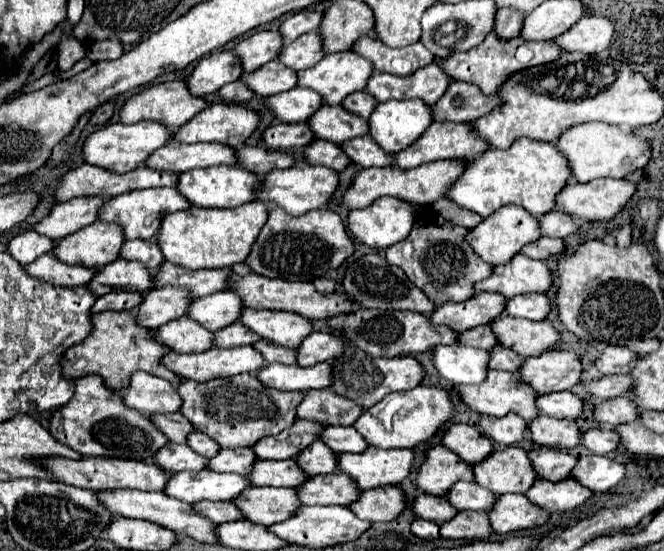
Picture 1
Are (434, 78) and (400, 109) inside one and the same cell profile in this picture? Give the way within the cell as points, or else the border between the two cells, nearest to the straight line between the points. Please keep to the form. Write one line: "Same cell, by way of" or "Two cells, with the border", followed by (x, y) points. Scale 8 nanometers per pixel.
Two cells, with the border (378, 103), (383, 103), (392, 99), (408, 100), (418, 98), (424, 100), (427, 104), (432, 105)

